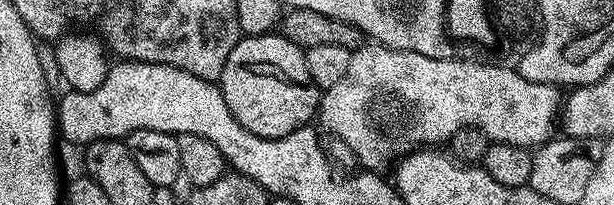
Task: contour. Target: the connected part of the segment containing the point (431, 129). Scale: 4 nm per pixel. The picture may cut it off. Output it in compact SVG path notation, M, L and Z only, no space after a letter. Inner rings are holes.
M366 43L359 49L352 50L349 54L349 62L347 63L347 71L343 74L343 79L339 79L339 83L335 83L335 87L324 90L321 94L321 103L319 106L319 122L320 128L326 129L329 133L334 133L359 160L362 161L364 168L369 171L385 171L385 169L394 164L398 159L406 157L409 153L416 153L418 149L426 147L437 147L448 142L451 135L455 135L455 131L459 131L463 127L475 127L479 131L483 131L489 136L490 142L511 143L512 145L523 145L526 147L540 147L554 136L555 126L559 121L559 110L563 104L563 97L556 85L544 85L543 83L535 83L528 81L523 75L517 73L516 68L510 67L505 63L490 63L488 60L480 59L454 59L428 57L427 55L419 55L415 51L399 51L392 49L386 45L376 43Z

